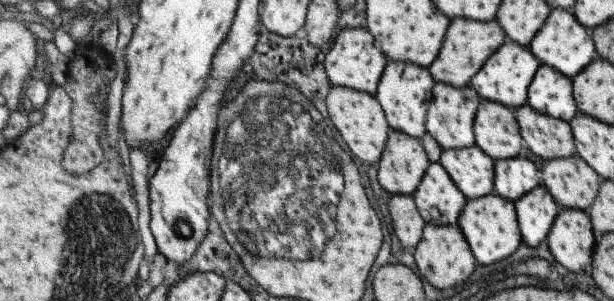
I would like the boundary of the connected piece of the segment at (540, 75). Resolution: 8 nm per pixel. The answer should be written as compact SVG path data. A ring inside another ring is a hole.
M540 65L535 73L526 104L541 114L568 123L579 112L573 96L572 79L547 65Z

